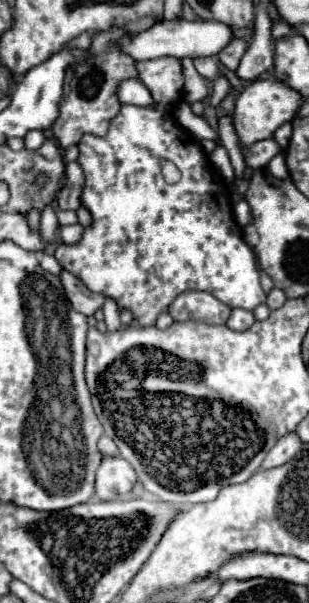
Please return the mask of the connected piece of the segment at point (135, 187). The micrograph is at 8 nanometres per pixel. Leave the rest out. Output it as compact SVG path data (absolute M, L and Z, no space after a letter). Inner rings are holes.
M159 57L137 63L139 77L151 91L157 107L123 105L111 121L105 137L83 135L79 141L79 165L85 171L85 187L81 205L91 213L93 225L85 229L83 239L73 245L59 245L55 259L63 269L77 275L91 291L113 297L119 309L131 309L139 325L155 325L159 313L167 311L169 303L187 289L209 291L225 305L253 311L265 303L265 291L259 283L255 253L243 241L243 231L233 219L229 191L213 179L207 157L197 139L175 125L171 109L177 105L183 89L181 63L175 57ZM159 157L167 157L179 171L181 179L175 185L165 183Z

